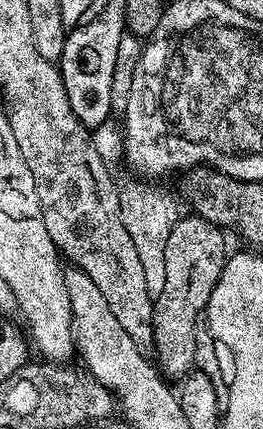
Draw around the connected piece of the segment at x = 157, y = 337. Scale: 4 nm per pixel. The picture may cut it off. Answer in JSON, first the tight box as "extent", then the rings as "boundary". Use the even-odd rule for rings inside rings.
{"extent":[153,215,227,382],"boundary":[[[182,215],[175,222],[167,246],[163,246],[163,262],[167,278],[163,282],[163,294],[153,302],[153,346],[157,352],[155,364],[170,381],[177,382],[195,368],[195,326],[208,309],[211,290],[223,274],[227,259],[226,233],[202,216]]]}

